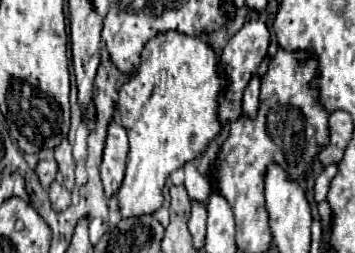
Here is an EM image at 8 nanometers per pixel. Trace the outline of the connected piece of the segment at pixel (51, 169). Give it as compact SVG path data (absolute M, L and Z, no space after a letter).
M46 158L46 160L40 160L40 162L36 164L36 174L38 174L38 178L40 178L40 184L42 184L46 190L50 188L52 180L56 178L56 172L58 172L58 164L56 164L54 158Z

